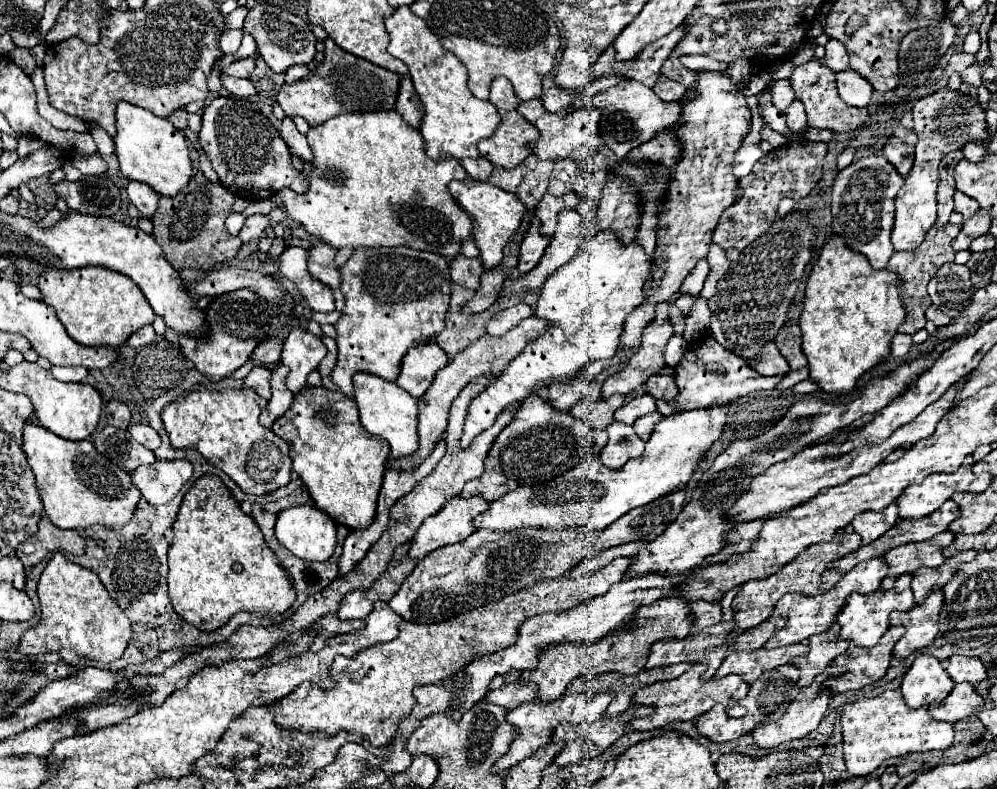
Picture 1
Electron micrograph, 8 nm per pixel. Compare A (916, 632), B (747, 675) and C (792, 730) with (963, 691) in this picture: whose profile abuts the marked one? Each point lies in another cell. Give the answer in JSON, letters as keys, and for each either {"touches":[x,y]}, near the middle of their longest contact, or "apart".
{"A":"apart","B":"apart","C":"apart"}

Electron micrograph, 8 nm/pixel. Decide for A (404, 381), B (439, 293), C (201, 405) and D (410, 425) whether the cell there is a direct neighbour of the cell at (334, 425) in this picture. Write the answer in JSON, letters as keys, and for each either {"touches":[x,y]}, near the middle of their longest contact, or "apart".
{"A":"apart","B":{"touches":[344,394]},"C":{"touches":[287,443]},"D":{"touches":[368,431]}}

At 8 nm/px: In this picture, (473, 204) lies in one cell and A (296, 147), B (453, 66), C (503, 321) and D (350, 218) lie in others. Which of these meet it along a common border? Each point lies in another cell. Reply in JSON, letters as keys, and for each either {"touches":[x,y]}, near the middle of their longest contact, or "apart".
{"A":"apart","B":"apart","C":"apart","D":{"touches":[460,205]}}

